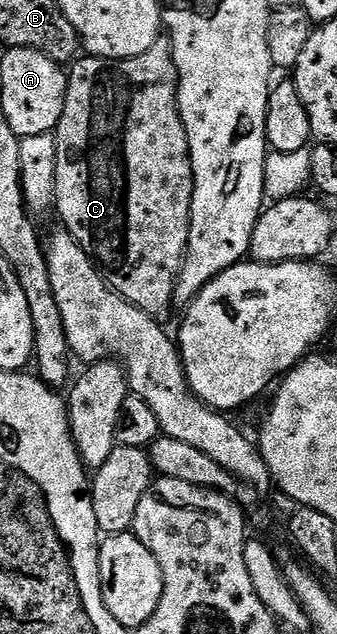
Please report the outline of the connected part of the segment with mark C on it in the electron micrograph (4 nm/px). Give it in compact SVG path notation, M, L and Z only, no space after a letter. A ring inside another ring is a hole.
M161 35L146 51L137 57L121 61L107 61L104 57L91 55L81 56L71 66L68 73L68 90L66 91L66 107L62 107L62 119L58 119L54 136L56 139L56 192L54 194L55 212L60 212L63 228L86 251L86 255L104 274L109 289L122 295L134 307L146 311L146 315L164 319L174 309L176 281L180 278L180 268L184 266L184 253L188 250L188 236L192 222L192 196L194 195L194 175L192 160L188 146L188 132L182 123L182 115L178 107L176 92L178 91L178 71L174 67L172 42L167 36Z

